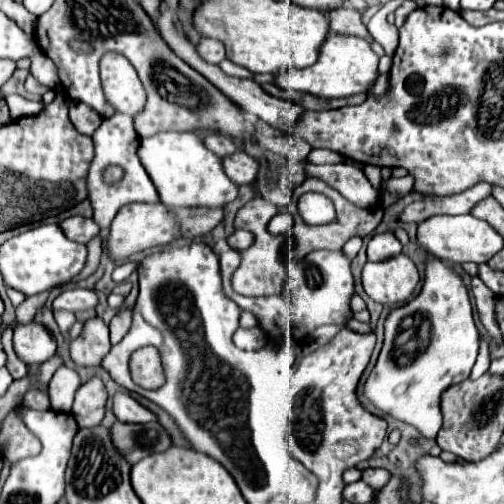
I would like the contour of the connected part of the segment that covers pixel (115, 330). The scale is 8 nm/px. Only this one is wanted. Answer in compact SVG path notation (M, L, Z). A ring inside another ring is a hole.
M119 310L113 316L111 324L109 324L109 328L111 328L111 344L113 346L121 342L121 338L127 334L129 326L131 326L131 310Z

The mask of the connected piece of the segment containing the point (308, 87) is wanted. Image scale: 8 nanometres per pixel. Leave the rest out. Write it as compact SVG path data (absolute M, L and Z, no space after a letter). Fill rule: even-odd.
M329 34L321 48L319 60L311 68L281 72L277 76L277 84L287 90L309 92L319 98L333 100L333 98L347 98L347 96L367 92L375 84L377 76L379 76L379 56L373 52L369 42L359 40L357 36Z

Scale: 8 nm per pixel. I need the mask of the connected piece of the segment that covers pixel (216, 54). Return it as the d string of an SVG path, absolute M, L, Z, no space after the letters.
M201 38L197 48L199 48L199 56L203 56L203 60L207 60L211 64L219 64L225 58L225 46L219 40Z

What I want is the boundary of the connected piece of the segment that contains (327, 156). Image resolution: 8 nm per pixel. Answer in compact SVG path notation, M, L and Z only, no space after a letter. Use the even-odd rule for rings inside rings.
M311 150L311 154L307 156L307 160L311 164L335 164L335 162L343 162L343 156L337 154L337 152L331 152L331 150Z

